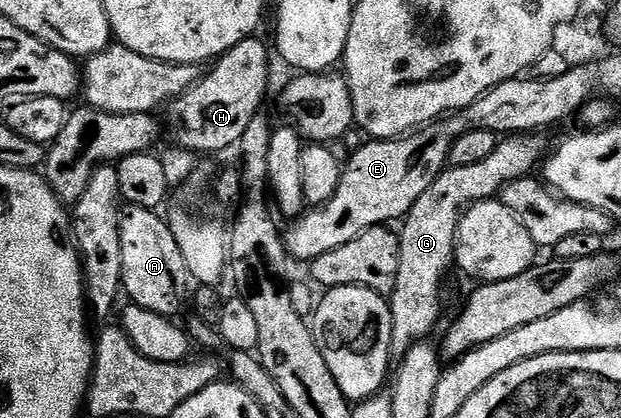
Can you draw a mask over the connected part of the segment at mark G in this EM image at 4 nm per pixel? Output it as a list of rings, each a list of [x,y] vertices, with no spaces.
[[[521,133],[501,138],[486,161],[478,161],[478,165],[449,166],[414,201],[414,209],[402,220],[404,228],[398,231],[398,281],[390,296],[393,356],[402,357],[416,342],[428,337],[440,319],[440,290],[444,287],[444,274],[454,267],[456,234],[464,212],[484,199],[497,198],[510,181],[531,176],[541,162],[544,137],[540,133]]]

